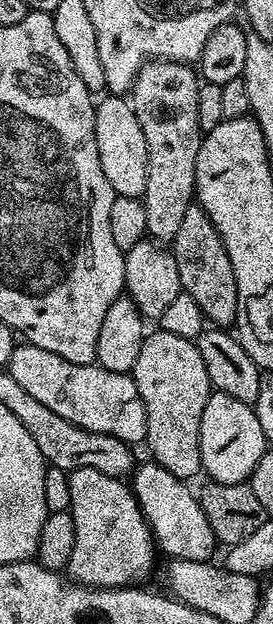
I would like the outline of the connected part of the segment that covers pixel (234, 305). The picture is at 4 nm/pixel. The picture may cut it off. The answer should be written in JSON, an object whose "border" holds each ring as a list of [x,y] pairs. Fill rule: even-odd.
{"border":[[[192,203],[185,211],[184,220],[177,229],[177,237],[171,242],[171,252],[177,261],[182,292],[193,297],[204,318],[219,329],[234,326],[238,320],[239,298],[233,265],[229,261],[229,255],[216,227],[197,203]]]}

